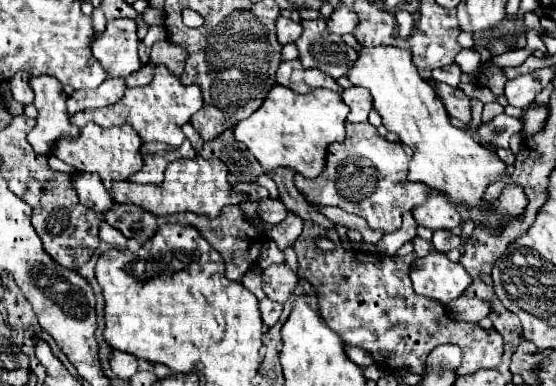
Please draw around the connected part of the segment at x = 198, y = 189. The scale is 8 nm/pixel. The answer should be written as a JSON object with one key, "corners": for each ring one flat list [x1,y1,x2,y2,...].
{"corners":[[200,156,192,160,174,160,166,166,166,176,160,186,150,186,150,184,132,184,128,180,114,182,112,188,112,198,116,202,130,202,136,204,152,214,158,216,168,216,168,214,178,214,178,212,194,212,200,216,216,218,220,210,228,204,240,204,244,198,240,192,234,192,232,184,228,182,228,168,224,162,218,158,204,160]]}

